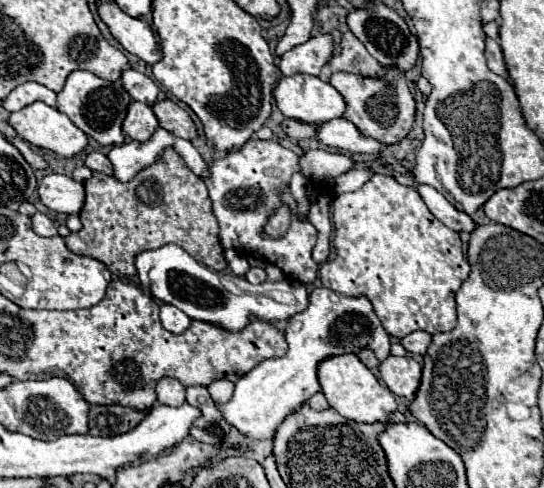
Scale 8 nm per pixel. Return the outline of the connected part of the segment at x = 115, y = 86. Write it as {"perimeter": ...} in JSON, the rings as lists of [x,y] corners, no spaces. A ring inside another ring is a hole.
{"perimeter":[[[72,71],[64,83],[64,89],[58,93],[56,109],[68,115],[76,127],[80,127],[88,137],[96,139],[102,145],[118,145],[124,141],[122,121],[130,103],[130,95],[122,87],[122,81],[106,81],[96,77],[90,71]]]}

